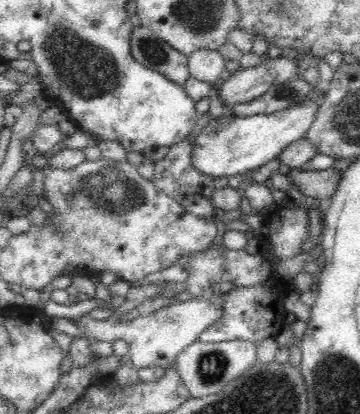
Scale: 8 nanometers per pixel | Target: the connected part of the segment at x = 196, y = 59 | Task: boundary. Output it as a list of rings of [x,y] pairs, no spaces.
[[[202,49],[188,55],[190,77],[205,82],[212,87],[215,81],[221,77],[225,63],[225,59],[223,59],[223,56],[218,51]]]

